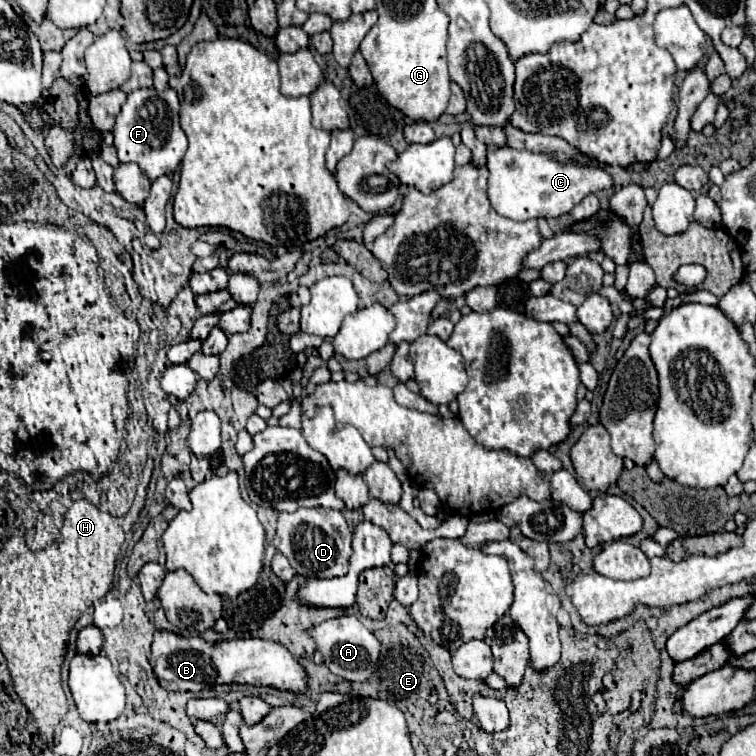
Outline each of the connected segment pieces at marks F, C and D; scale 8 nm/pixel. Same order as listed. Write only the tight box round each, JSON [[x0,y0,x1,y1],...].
[[112,88,188,180],[486,146,612,222],[278,508,352,578]]

